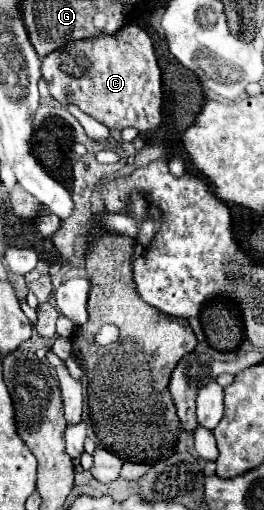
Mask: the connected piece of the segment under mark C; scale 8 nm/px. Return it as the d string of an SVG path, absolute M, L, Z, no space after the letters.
M124 24L116 34L102 34L94 40L68 42L42 60L42 78L48 84L50 96L62 104L76 104L84 114L96 118L110 130L136 128L140 132L156 130L162 124L162 76L150 36L136 24Z

